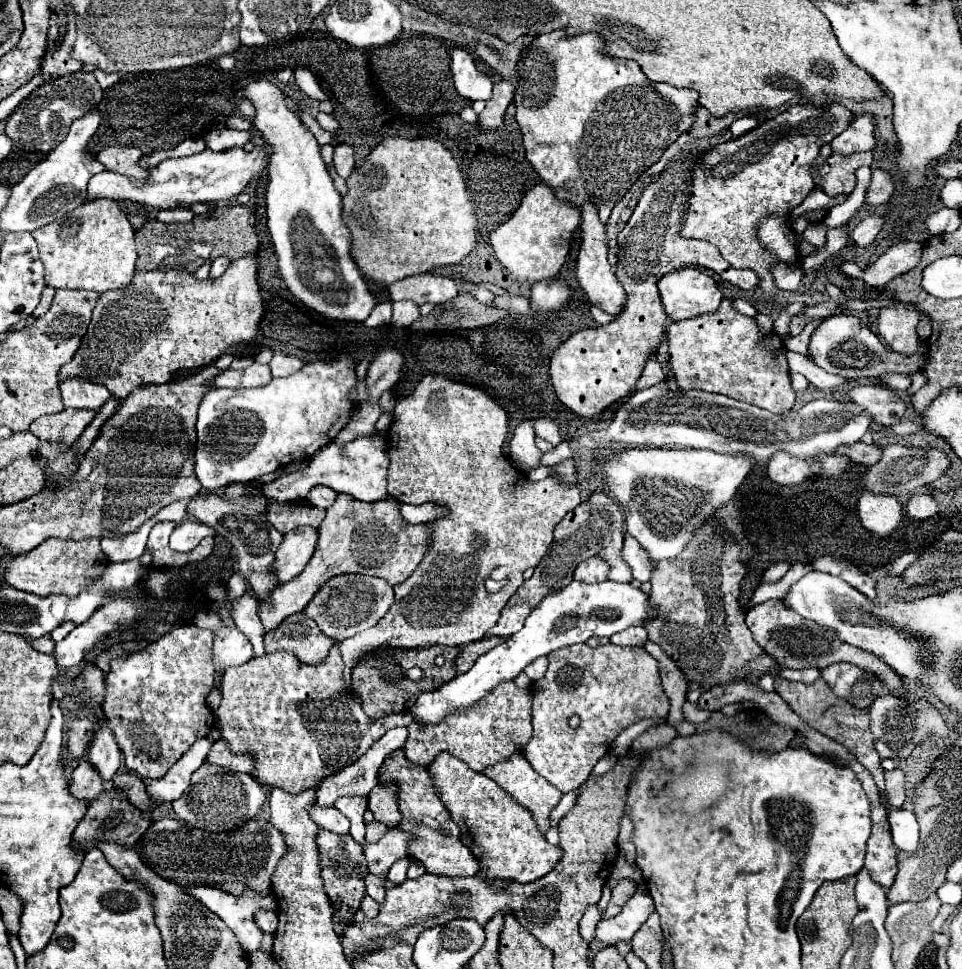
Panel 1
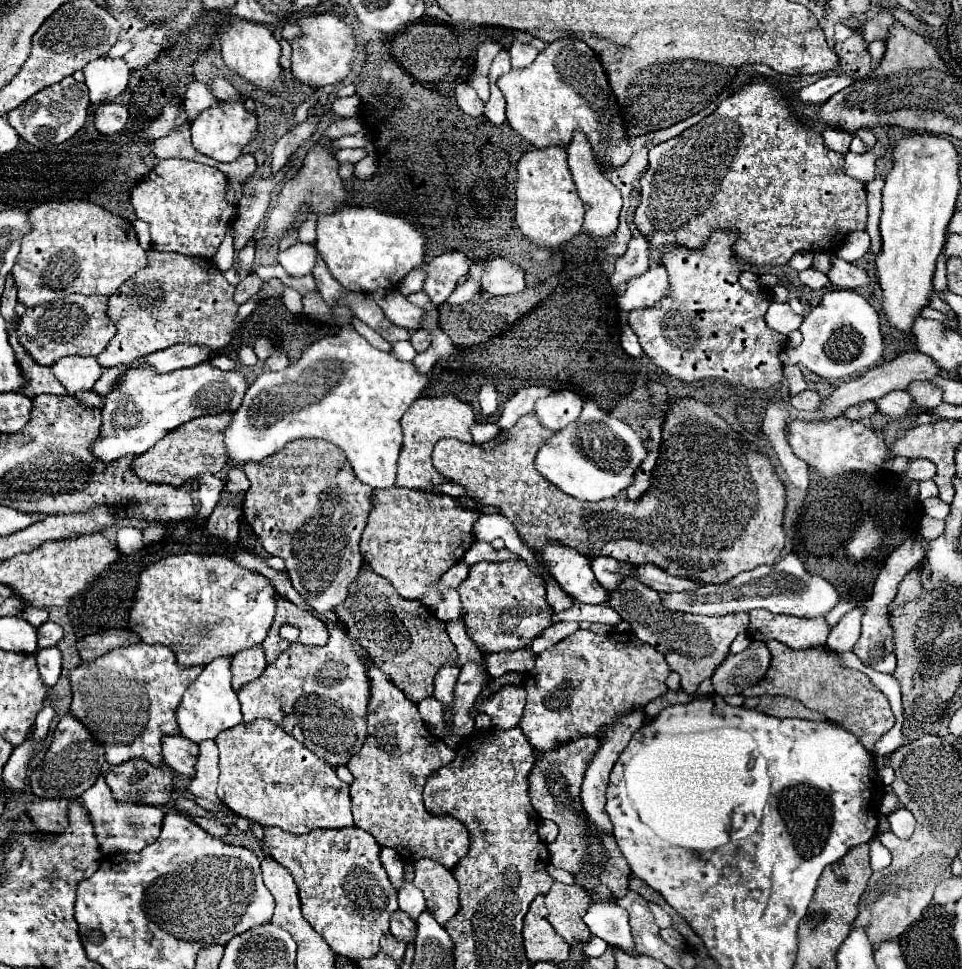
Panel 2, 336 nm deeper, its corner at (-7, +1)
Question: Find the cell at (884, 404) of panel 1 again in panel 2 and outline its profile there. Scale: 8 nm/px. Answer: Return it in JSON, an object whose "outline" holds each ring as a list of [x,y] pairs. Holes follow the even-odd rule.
{"outline":[[[914,381],[912,385],[908,385],[908,391],[912,393],[918,407],[924,411],[932,409],[934,405],[938,405],[942,401],[942,389],[938,389],[938,385],[934,385],[930,381]]]}

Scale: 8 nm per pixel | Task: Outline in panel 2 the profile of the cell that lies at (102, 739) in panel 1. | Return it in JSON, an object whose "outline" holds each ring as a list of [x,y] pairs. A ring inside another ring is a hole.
{"outline":[[[98,777],[98,781],[80,799],[90,815],[90,821],[94,825],[94,835],[98,839],[98,845],[100,845],[103,855],[140,852],[146,845],[154,843],[160,835],[162,817],[164,817],[162,809],[150,807],[150,805],[116,801],[112,797],[110,787],[106,785],[104,777]]]}

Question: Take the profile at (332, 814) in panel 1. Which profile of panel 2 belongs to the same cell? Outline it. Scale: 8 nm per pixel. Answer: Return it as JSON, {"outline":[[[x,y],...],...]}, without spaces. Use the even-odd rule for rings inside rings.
{"outline":[[[258,719],[252,723],[240,723],[234,729],[222,731],[216,737],[216,745],[220,751],[220,781],[218,781],[218,797],[224,805],[228,805],[234,813],[242,817],[250,817],[260,825],[276,825],[288,833],[310,833],[312,829],[342,829],[350,827],[352,811],[350,811],[350,785],[340,781],[334,767],[314,757],[314,753],[288,735],[280,725],[270,719]]]}

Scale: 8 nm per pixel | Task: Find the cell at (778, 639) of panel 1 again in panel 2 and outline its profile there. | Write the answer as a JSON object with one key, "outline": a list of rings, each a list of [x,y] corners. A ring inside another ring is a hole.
{"outline":[[[754,609],[748,613],[750,625],[746,635],[754,641],[776,639],[792,649],[808,649],[816,645],[826,645],[830,633],[822,617],[794,617],[794,615],[774,615],[766,609]]]}

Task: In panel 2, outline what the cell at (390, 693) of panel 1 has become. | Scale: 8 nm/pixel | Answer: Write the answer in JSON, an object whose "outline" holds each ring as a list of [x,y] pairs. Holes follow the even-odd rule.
{"outline":[[[366,563],[356,581],[348,587],[348,597],[336,607],[336,615],[346,625],[350,637],[368,649],[374,663],[384,669],[394,685],[398,685],[414,703],[434,693],[434,675],[442,663],[458,659],[454,643],[446,633],[446,623],[442,623],[426,605],[402,599],[398,591]]]}

